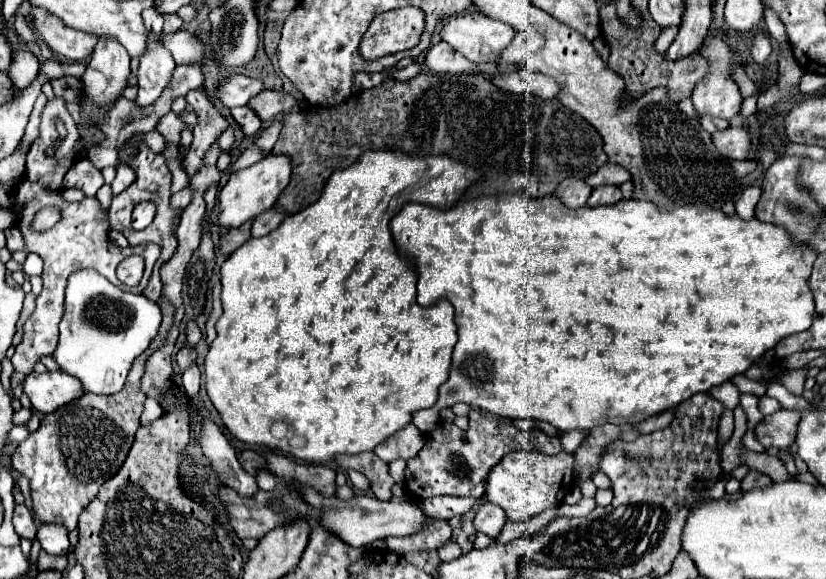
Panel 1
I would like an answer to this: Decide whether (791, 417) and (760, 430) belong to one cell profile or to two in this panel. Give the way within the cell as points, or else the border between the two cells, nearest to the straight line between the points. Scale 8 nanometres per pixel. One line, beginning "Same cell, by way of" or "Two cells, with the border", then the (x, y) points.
Same cell, by way of (775, 425)

